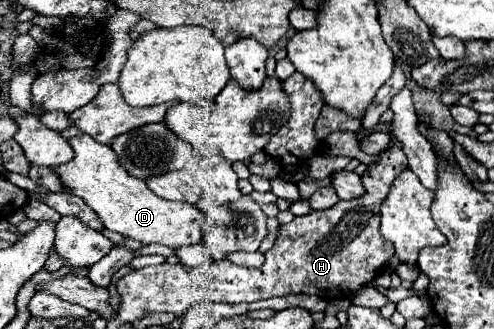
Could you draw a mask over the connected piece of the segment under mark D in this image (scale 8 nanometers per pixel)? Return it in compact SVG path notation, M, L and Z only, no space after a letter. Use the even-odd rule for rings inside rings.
M81 134L67 140L73 148L73 160L53 166L51 170L59 176L59 182L75 196L79 196L105 224L105 228L119 232L123 236L135 238L143 244L165 244L173 250L189 244L197 244L203 238L201 224L205 216L197 206L187 202L169 202L159 198L153 190L145 186L143 180L137 180L127 174L123 166L119 166L115 152L95 142L91 136Z

